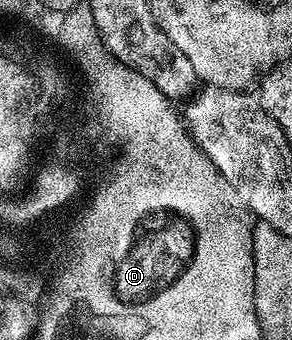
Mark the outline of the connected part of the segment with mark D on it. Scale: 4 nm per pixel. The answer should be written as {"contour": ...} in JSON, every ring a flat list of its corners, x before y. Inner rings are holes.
{"contour":[[166,207,166,213,148,213,134,217,134,227,124,233,126,249,120,259,114,261,110,271,110,293,116,303,127,308,139,308,146,303,161,298,166,292,174,290,198,264,198,247,201,236,193,216,182,213,180,209]]}

